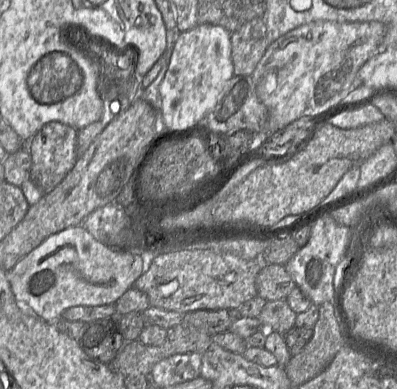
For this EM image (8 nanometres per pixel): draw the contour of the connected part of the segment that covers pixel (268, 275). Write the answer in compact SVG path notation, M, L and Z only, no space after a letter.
M266 264L256 278L257 294L266 301L286 299L296 283L283 265Z

